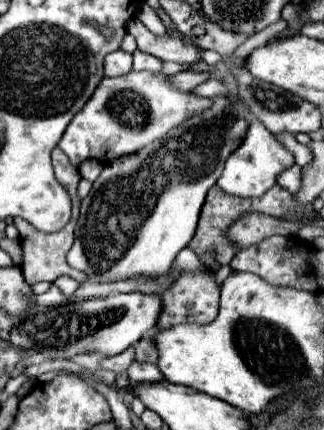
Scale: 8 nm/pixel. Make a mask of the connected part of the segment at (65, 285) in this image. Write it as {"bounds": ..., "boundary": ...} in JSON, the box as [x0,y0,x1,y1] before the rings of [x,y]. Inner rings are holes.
{"bounds":[53,276,79,296],"boundary":[[[59,276],[53,284],[55,284],[55,286],[59,286],[59,290],[61,290],[65,296],[73,296],[73,294],[75,294],[75,290],[79,288],[79,282],[77,282],[77,280],[73,280],[71,276]]]}

